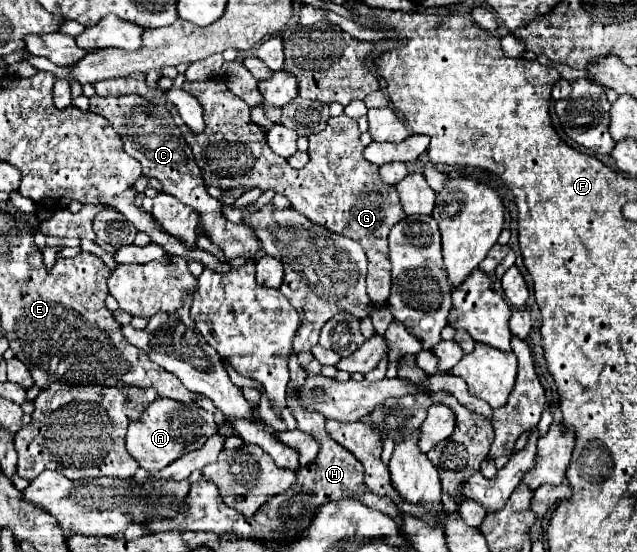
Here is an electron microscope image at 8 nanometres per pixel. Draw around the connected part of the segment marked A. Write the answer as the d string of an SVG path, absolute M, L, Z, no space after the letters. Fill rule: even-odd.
M158 397L138 421L130 423L126 433L126 449L140 463L142 469L158 471L170 465L172 461L180 459L182 455L200 449L206 443L206 439L216 431L218 425L214 421L214 415L204 411L202 407L186 407L184 403L178 403L174 399Z

